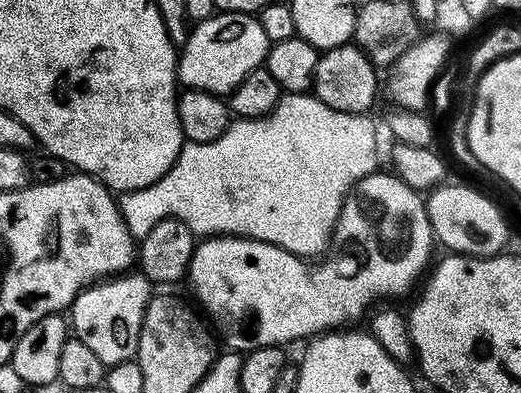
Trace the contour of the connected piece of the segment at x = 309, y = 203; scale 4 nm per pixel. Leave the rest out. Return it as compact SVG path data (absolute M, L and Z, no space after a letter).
M293 92L267 117L233 120L227 131L210 143L187 142L162 179L119 198L120 214L136 239L144 238L158 223L172 217L200 239L251 237L282 247L301 259L319 258L333 240L340 208L352 186L377 172L376 125L370 118L332 110L315 95Z

